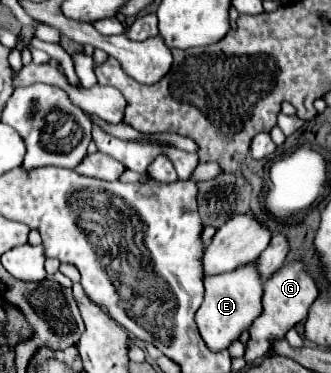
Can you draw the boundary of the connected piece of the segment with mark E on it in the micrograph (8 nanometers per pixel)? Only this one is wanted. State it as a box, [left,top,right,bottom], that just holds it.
[195,262,263,350]

